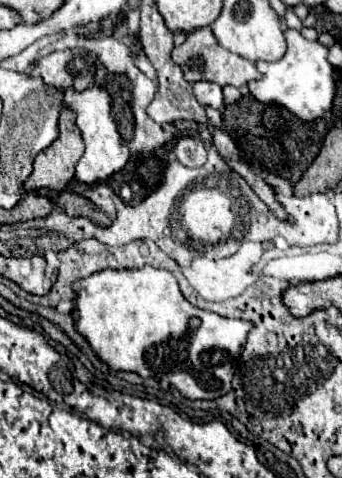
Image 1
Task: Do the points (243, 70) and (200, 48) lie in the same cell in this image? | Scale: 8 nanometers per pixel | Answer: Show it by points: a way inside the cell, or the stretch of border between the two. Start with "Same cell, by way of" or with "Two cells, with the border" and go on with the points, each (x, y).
Same cell, by way of (229, 70)

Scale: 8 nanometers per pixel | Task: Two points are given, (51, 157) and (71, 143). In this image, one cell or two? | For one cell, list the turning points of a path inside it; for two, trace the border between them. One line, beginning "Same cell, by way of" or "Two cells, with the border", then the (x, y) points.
Same cell, by way of (57, 151)

